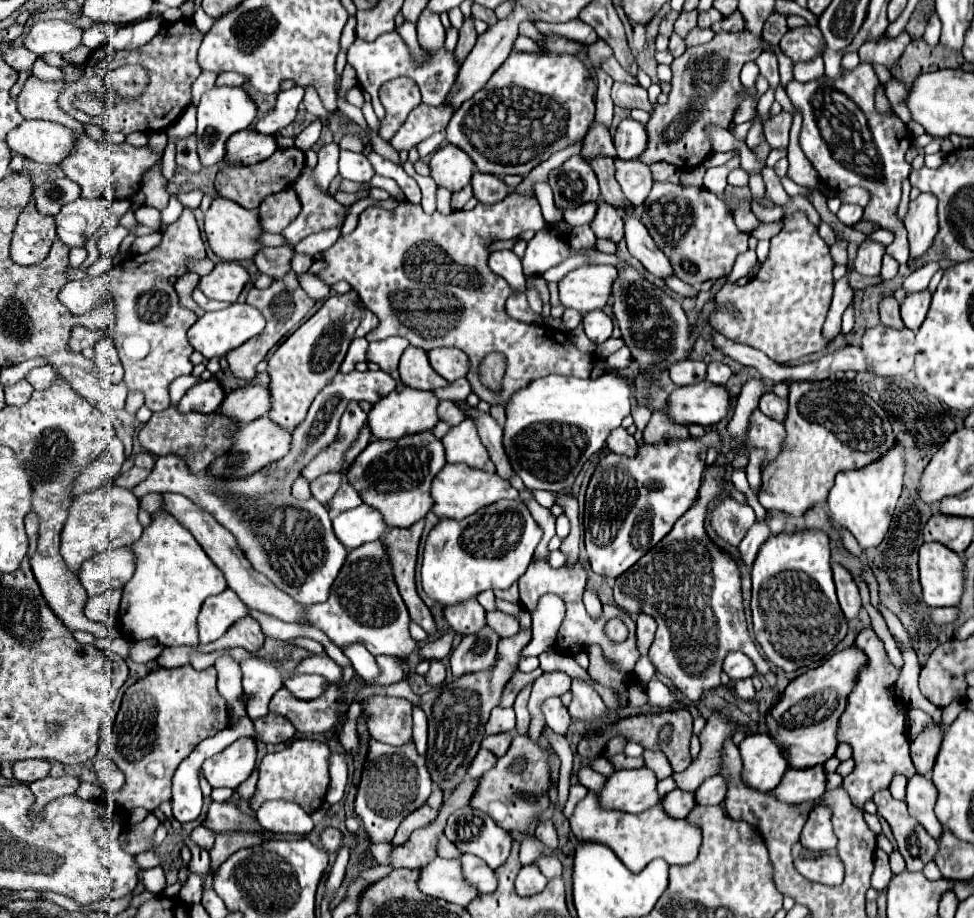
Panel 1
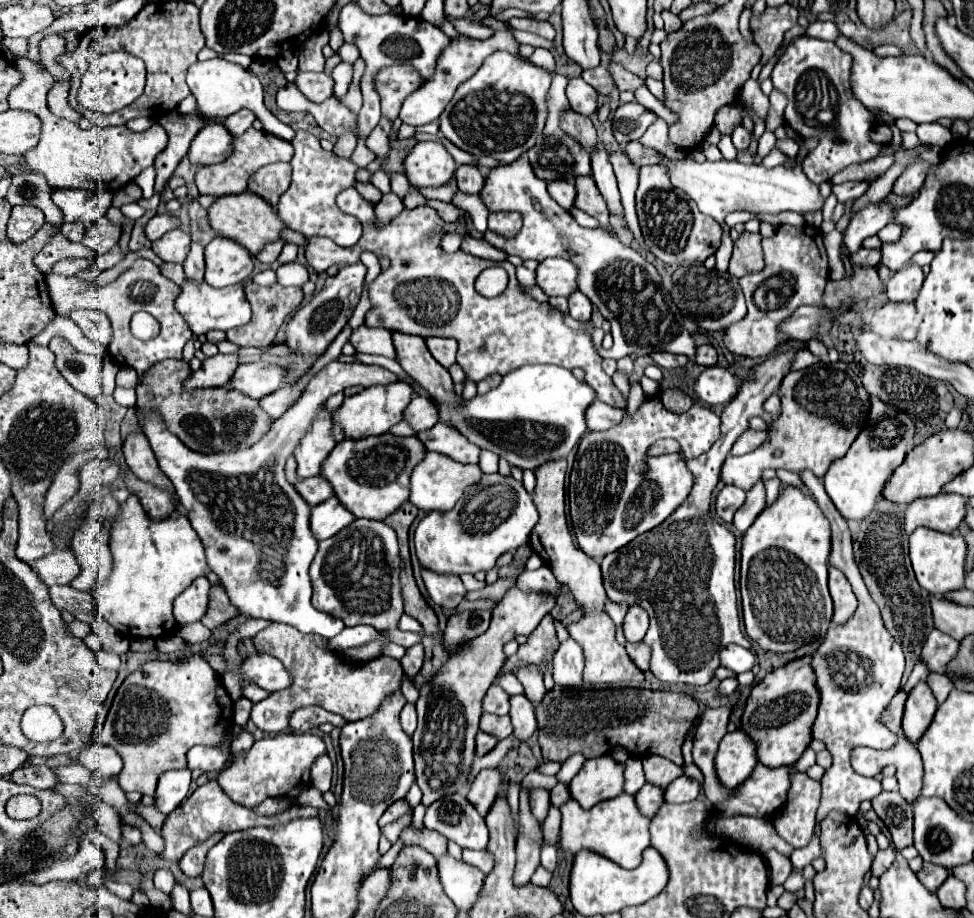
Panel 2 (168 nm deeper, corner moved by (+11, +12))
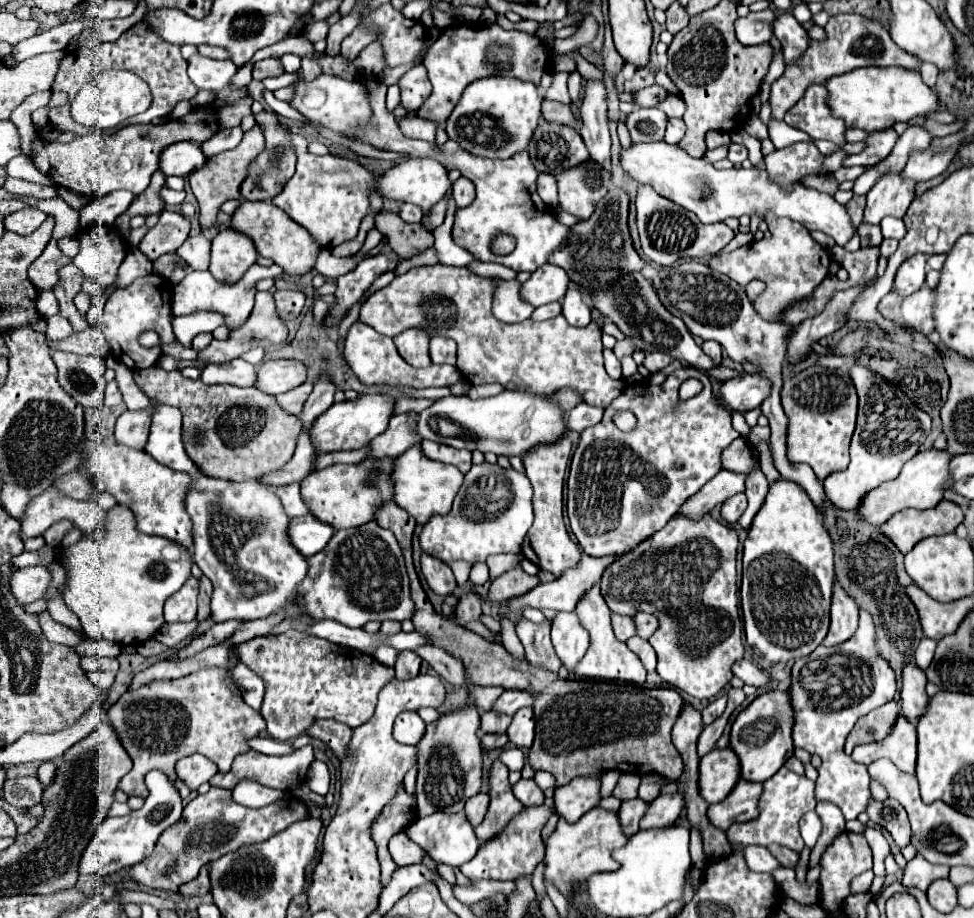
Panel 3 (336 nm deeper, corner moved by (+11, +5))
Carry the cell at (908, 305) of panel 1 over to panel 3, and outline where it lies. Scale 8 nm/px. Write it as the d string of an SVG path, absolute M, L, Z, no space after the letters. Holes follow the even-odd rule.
M911 255L911 259L907 259L897 275L895 275L895 291L903 297L919 291L925 283L925 271L927 267L927 255Z

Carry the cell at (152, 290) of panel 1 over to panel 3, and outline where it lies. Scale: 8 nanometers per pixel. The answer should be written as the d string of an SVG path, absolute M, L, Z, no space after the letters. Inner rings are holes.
M155 273L145 275L135 279L133 285L115 291L107 303L105 303L105 311L103 311L103 321L99 325L99 329L103 331L103 335L107 337L113 355L125 363L131 371L139 371L145 367L151 367L159 361L159 357L163 355L161 345L155 347L143 347L139 343L141 333L145 331L155 331L161 339L161 343L171 343L175 339L173 335L173 315L171 315L171 283Z

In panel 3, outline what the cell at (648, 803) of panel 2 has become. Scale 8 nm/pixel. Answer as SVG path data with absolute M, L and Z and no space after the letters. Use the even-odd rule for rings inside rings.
M631 799L631 801L623 801L621 809L619 809L619 821L623 827L623 833L627 837L635 835L639 831L639 819L643 817L643 813L647 811L647 803L641 799Z

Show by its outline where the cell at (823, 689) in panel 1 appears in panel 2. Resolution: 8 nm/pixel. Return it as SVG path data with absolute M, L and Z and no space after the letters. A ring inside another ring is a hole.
M809 658L793 660L769 672L763 678L763 682L759 682L751 690L741 726L741 730L745 730L751 738L755 738L759 762L769 768L793 766L813 740L811 724L815 722L817 708L819 708L819 690L815 684L815 670L811 668Z

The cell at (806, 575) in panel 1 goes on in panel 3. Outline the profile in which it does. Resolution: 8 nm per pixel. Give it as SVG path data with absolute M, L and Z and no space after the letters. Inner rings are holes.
M777 479L775 483L769 483L769 493L751 523L743 551L741 607L747 643L771 663L787 663L813 653L827 635L833 581L835 573L831 537L821 523L817 507L797 483L791 483L787 479Z

